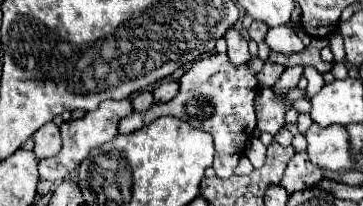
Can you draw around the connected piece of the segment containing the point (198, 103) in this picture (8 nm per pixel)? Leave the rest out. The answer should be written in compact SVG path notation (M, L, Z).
M216 53L208 59L194 63L182 75L180 93L172 101L154 103L146 113L130 113L120 121L118 131L134 133L162 115L178 117L192 127L208 131L214 137L216 153L214 153L212 167L220 179L228 179L230 175L234 175L234 169L242 157L246 141L252 137L252 131L256 129L256 111L254 111L254 99L258 95L256 89L258 89L258 81L254 73L248 71L246 65L234 67L230 65L226 53Z

